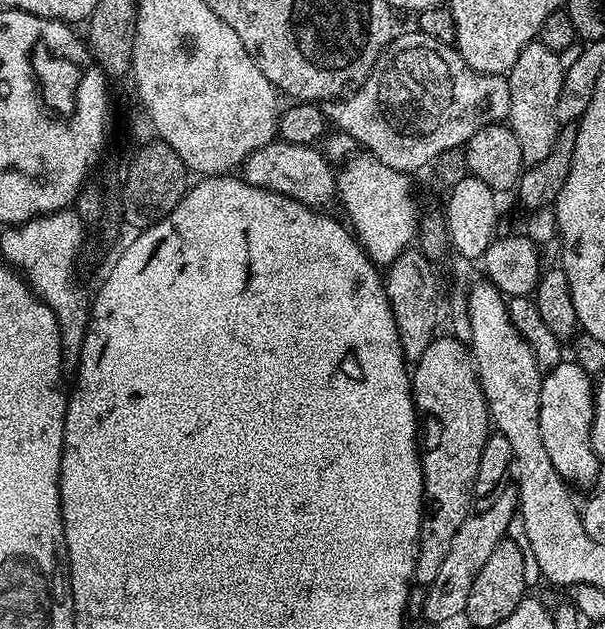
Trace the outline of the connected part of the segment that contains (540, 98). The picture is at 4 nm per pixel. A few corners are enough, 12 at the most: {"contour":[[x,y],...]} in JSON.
{"contour":[[529,43],[508,72],[523,164],[552,153],[564,63]]}

